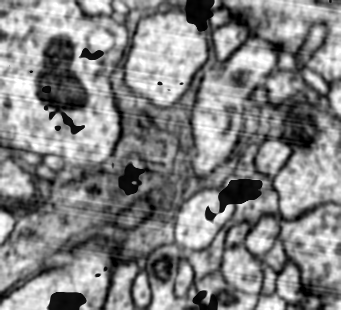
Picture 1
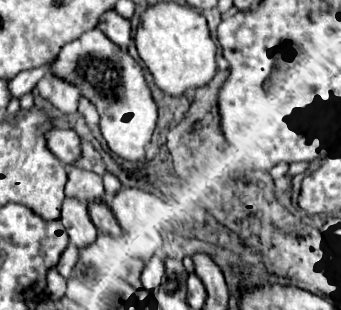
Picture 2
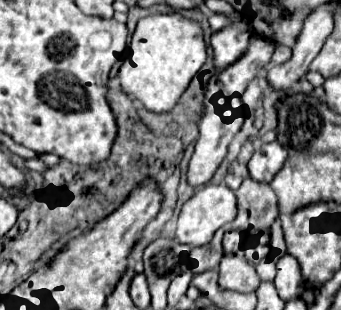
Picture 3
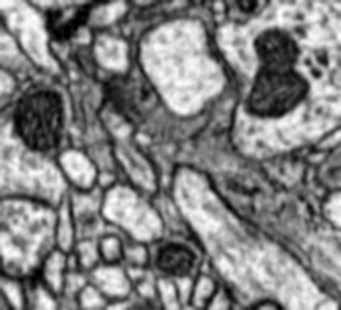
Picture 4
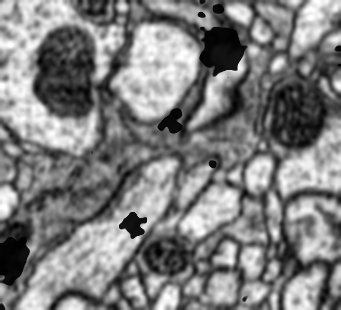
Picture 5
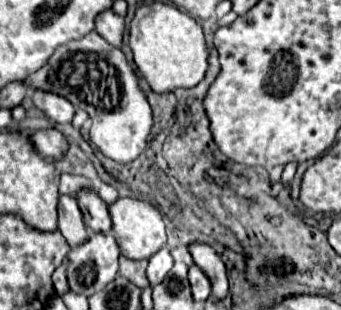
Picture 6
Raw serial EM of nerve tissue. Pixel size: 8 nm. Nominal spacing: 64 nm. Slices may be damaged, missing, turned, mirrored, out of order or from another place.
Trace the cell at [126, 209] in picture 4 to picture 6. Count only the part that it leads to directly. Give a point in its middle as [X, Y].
[139, 229]

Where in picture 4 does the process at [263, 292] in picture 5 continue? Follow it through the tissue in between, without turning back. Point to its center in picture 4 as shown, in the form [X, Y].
[91, 299]

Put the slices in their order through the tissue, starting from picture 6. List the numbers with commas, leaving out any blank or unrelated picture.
6, 2, 1, 3, 4, 5

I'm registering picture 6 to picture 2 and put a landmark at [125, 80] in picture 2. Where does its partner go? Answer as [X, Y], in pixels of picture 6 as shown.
[121, 85]

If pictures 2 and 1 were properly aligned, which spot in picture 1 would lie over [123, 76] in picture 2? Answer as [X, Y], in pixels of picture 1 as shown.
[221, 81]

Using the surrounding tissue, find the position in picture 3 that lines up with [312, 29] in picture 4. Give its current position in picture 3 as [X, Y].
[28, 29]

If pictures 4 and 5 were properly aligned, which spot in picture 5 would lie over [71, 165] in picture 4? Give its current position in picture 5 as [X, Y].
[269, 165]

